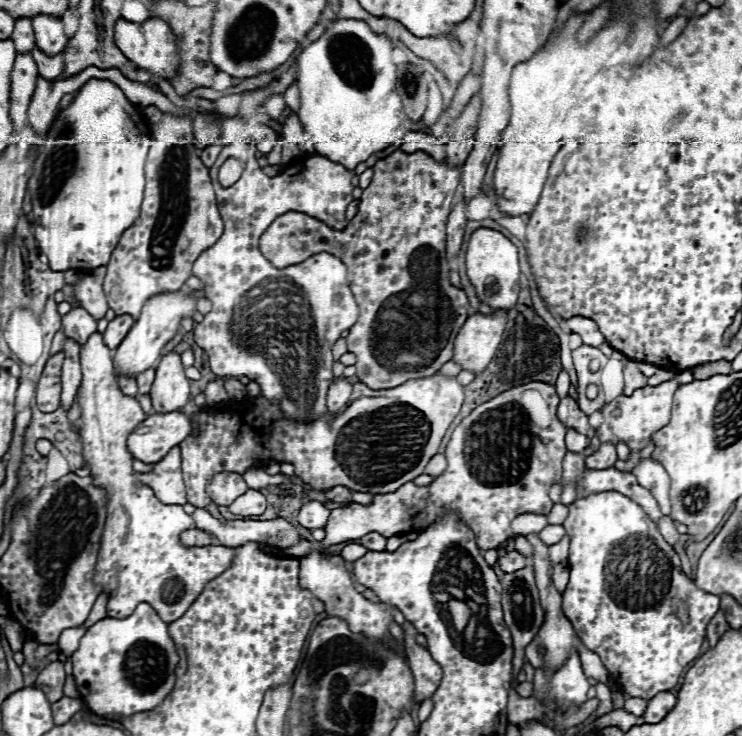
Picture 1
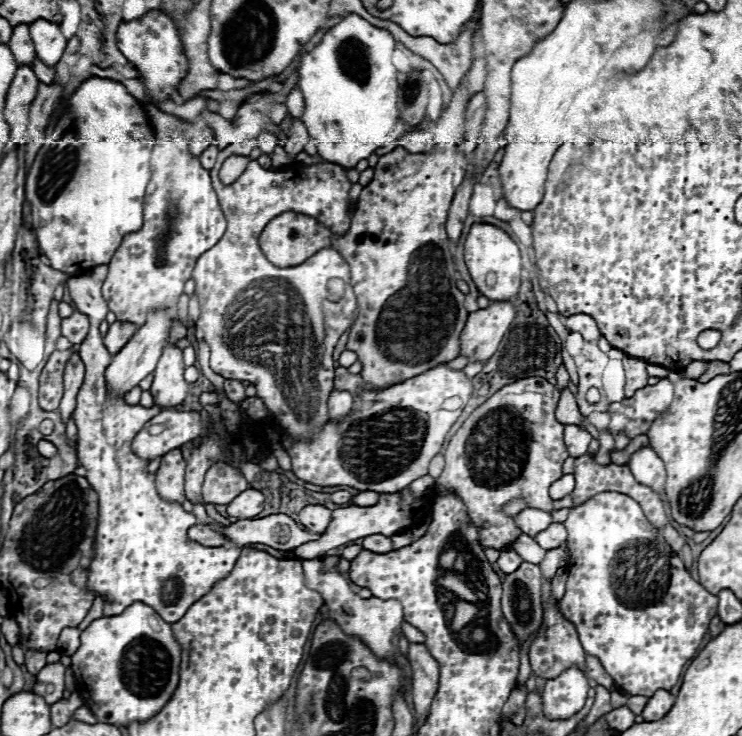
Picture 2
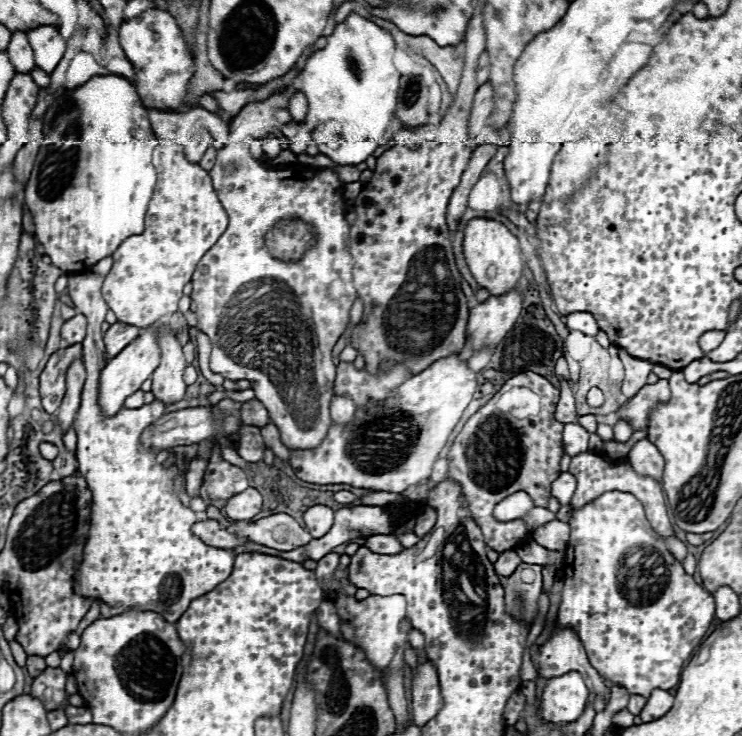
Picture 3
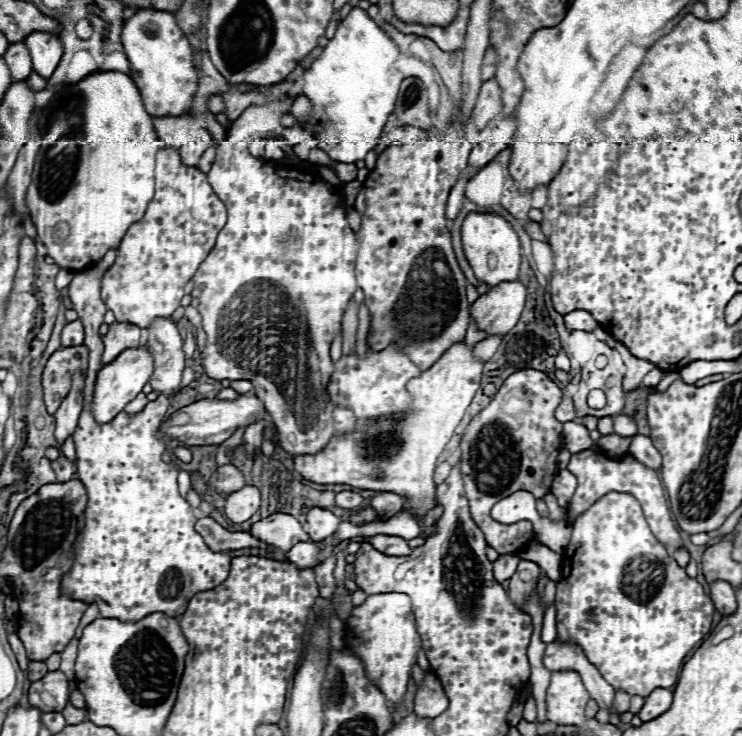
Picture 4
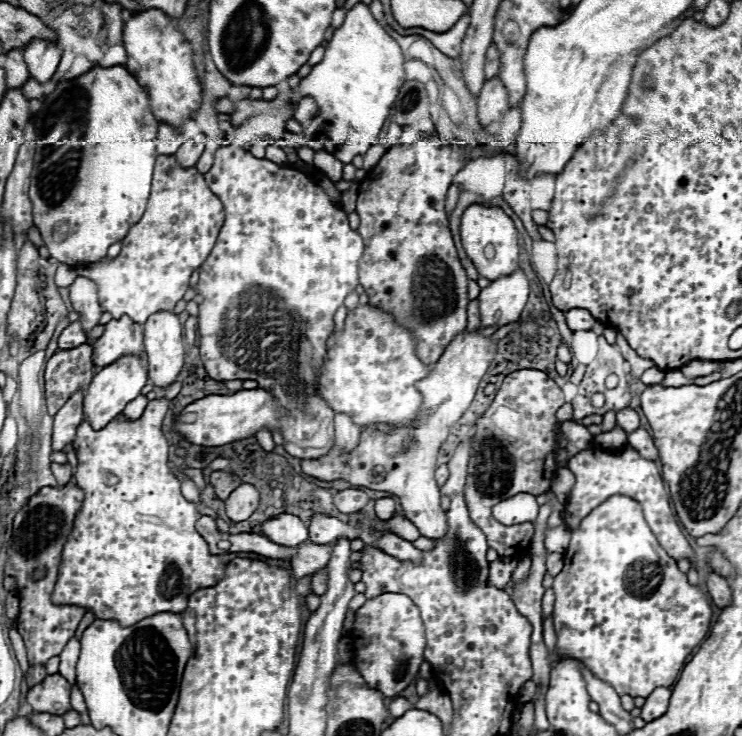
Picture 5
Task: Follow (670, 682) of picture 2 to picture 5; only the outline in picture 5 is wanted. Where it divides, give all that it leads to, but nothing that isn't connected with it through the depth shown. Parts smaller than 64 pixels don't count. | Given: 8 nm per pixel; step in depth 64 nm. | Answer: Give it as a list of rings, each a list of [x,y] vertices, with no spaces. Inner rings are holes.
[[[610,496],[582,518],[580,526],[572,532],[568,550],[564,552],[564,568],[554,578],[554,594],[556,604],[552,614],[558,650],[584,662],[620,696],[630,694],[646,698],[658,686],[672,686],[690,652],[710,630],[710,602],[704,598],[700,586],[692,586],[686,574],[676,566],[676,560],[662,550],[646,526],[640,504],[630,496]],[[632,566],[636,566],[636,580],[626,580]]]

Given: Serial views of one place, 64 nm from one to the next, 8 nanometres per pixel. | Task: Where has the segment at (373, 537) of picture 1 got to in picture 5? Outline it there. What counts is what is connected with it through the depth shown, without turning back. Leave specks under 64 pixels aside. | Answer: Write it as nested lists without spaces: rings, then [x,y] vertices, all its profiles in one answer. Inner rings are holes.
[[[384,534],[376,540],[376,548],[380,548],[382,552],[398,558],[398,560],[412,560],[412,562],[420,562],[422,552],[418,548],[412,546],[412,542],[402,540],[396,534]]]

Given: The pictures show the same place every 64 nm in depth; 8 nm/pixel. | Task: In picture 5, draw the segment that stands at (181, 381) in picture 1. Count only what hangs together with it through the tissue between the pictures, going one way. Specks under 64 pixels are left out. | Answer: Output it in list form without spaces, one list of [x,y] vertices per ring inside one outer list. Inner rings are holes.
[[[158,312],[144,324],[144,346],[150,362],[150,382],[168,388],[184,366],[182,324],[174,312]]]

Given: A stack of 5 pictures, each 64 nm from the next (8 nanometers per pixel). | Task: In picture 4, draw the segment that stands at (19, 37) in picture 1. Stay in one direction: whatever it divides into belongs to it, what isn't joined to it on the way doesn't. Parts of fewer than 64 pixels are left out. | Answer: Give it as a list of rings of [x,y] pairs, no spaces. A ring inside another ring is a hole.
[[[14,42],[8,46],[4,60],[12,72],[12,80],[26,80],[32,72],[32,58],[30,58],[30,50],[26,50],[24,42]]]

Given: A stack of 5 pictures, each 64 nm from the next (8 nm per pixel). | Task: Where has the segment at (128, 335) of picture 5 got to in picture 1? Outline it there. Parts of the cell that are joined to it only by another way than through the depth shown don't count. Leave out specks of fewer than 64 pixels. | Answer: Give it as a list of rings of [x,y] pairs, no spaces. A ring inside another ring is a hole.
[[[128,314],[116,316],[114,320],[110,320],[106,332],[104,332],[104,342],[108,348],[118,348],[118,344],[124,340],[124,336],[128,334],[128,330],[132,328],[134,318],[130,318]]]

